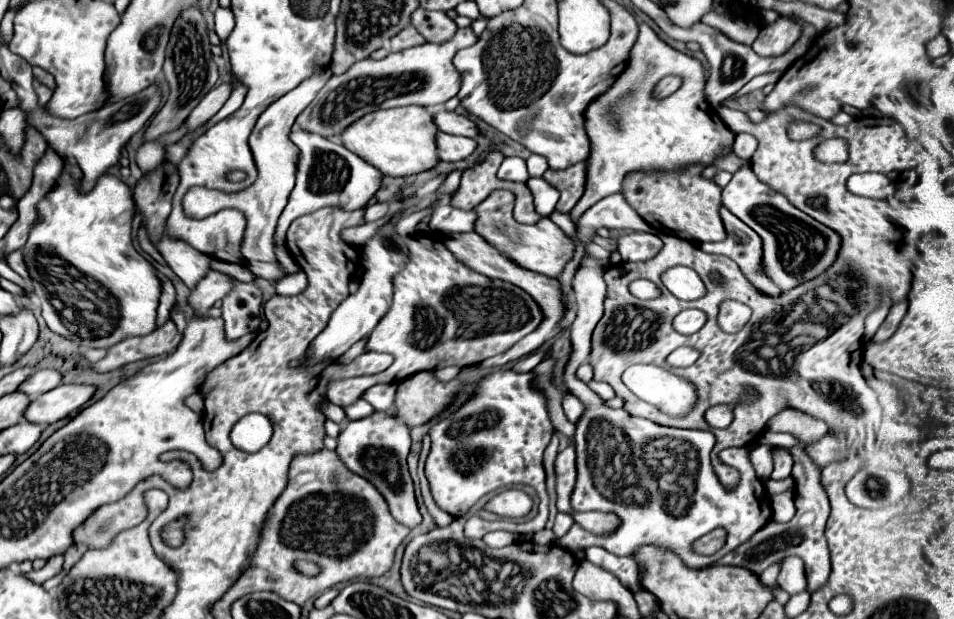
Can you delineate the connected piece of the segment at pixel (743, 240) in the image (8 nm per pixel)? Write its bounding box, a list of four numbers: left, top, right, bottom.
[698,206,764,280]

